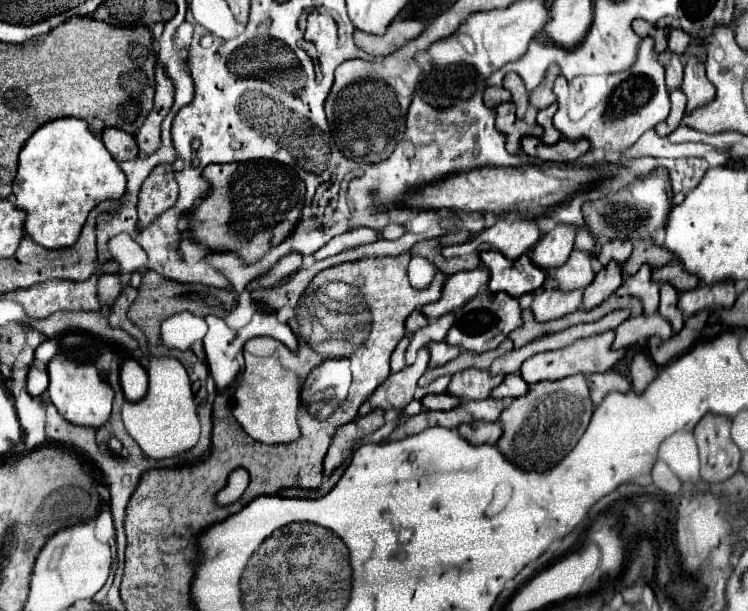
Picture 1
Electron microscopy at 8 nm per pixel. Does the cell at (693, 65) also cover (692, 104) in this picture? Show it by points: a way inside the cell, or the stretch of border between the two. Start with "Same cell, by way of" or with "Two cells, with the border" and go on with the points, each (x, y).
Same cell, by way of (690, 72), (691, 95)

